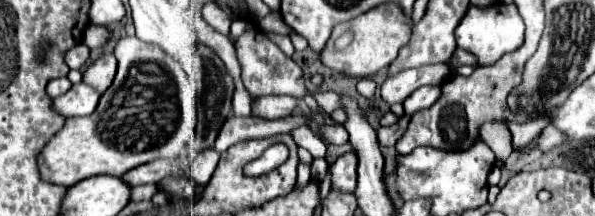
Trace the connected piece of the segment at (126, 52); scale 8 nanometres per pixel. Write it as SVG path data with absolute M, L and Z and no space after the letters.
M122 37L116 43L114 55L118 59L118 73L112 85L102 93L100 103L94 113L86 117L72 117L66 119L66 125L52 137L42 149L38 157L38 165L42 167L40 173L44 179L56 185L74 185L86 177L94 175L116 175L122 177L130 169L150 163L162 157L176 157L186 147L188 139L194 137L196 131L196 83L190 81L186 71L170 61L158 45L140 41L138 37Z

